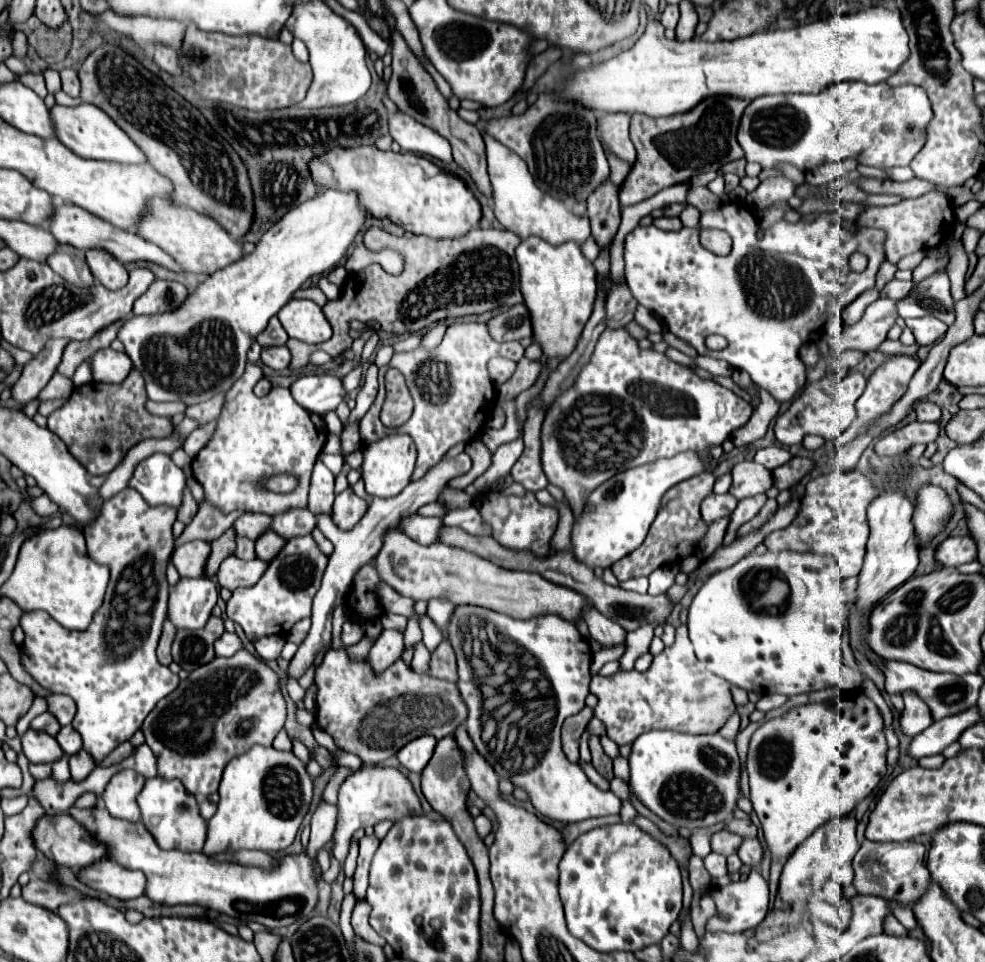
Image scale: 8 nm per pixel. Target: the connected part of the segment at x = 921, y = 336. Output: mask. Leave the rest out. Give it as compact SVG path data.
M907 318L905 322L919 346L931 346L947 332L947 324L935 318Z

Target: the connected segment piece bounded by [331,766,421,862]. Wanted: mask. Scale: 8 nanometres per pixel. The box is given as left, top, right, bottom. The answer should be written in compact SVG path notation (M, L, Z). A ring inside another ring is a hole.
M373 766L373 768L361 768L361 770L357 770L345 778L345 782L339 788L337 808L339 808L339 816L337 816L337 826L333 832L331 854L339 862L343 862L347 856L349 840L359 828L375 826L381 820L399 822L399 818L405 818L409 810L421 810L421 804L419 804L407 776L403 776L395 768Z

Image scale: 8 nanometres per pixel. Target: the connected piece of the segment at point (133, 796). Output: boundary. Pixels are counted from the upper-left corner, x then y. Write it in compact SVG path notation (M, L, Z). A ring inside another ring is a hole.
M123 770L117 772L111 782L107 784L105 792L101 794L101 800L111 816L123 818L129 822L137 822L141 818L139 806L137 806L137 794L143 790L145 778L137 772Z

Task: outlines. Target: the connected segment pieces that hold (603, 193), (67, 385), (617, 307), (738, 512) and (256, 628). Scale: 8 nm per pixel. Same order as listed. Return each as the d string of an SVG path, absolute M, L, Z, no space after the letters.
M605 180L589 198L587 214L591 220L591 234L599 240L599 246L611 242L617 234L621 222L621 204L619 204L619 186L611 180Z
M55 374L55 376L47 382L47 386L41 390L41 394L39 394L39 402L67 398L67 396L71 396L73 388L75 388L75 386L73 386L73 382L71 382L71 380L67 380L65 376Z
M615 286L607 296L605 304L605 328L623 328L633 320L637 300L631 296L627 286Z
M757 494L753 498L745 498L745 500L739 500L737 508L733 510L733 514L729 516L729 526L727 526L727 534L725 534L725 540L735 540L737 538L737 530L741 524L749 522L755 512L759 512L759 508L765 504L767 496L765 494Z
M311 534L289 538L255 586L233 590L227 602L227 618L241 624L251 642L261 636L289 634L295 622L311 616L311 602L319 590L325 566L327 556L319 550Z

